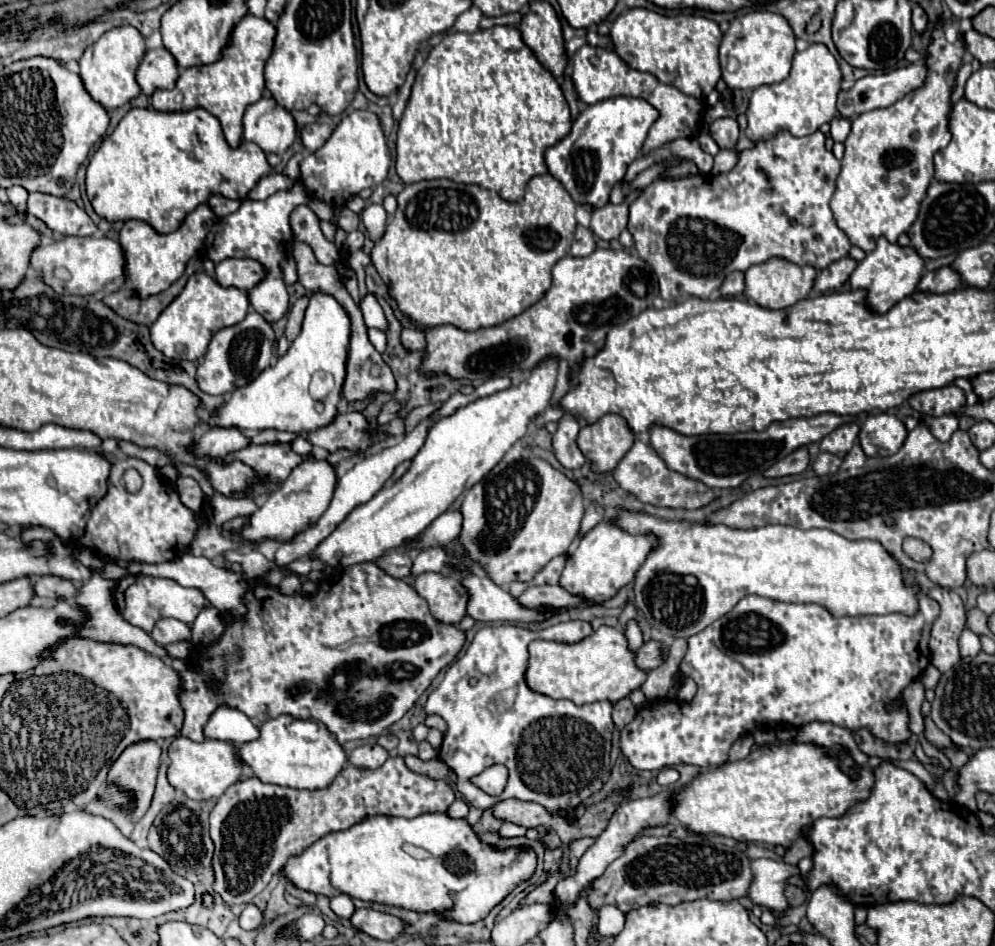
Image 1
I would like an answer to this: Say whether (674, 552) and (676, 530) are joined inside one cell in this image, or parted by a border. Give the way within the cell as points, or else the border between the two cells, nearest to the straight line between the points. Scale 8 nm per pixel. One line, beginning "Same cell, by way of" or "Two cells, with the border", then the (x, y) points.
Same cell, by way of (674, 541)

